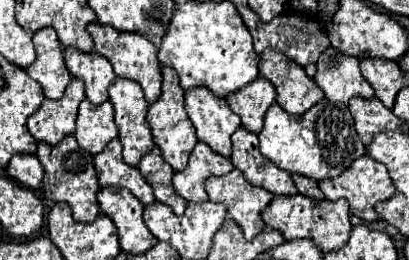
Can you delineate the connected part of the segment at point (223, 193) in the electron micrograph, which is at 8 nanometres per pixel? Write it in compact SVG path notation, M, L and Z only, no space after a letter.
M239 170L207 178L205 192L211 202L221 202L227 208L227 216L241 226L247 240L265 230L261 210L271 202L273 194L245 182Z

